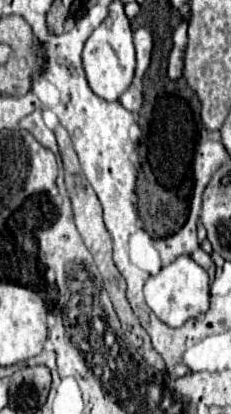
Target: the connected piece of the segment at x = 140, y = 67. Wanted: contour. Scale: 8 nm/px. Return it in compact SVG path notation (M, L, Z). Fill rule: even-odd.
M138 28L134 32L134 46L136 46L136 80L142 80L152 54L152 34L148 28Z

